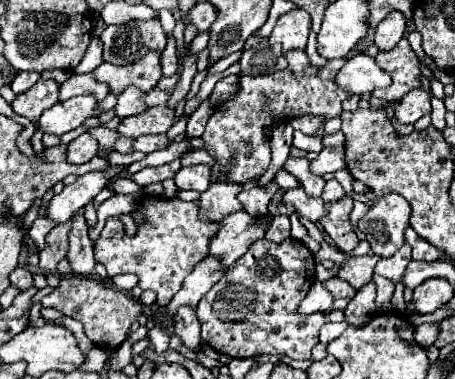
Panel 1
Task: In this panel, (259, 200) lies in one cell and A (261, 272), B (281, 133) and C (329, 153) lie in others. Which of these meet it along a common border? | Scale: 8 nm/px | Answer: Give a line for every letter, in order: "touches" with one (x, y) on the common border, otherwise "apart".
A: apart
B: touches (265, 183)
C: apart

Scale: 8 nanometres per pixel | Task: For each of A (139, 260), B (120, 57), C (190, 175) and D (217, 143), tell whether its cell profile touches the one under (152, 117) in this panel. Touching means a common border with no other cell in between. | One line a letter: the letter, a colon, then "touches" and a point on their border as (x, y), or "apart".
A: apart
B: apart
C: apart
D: apart

